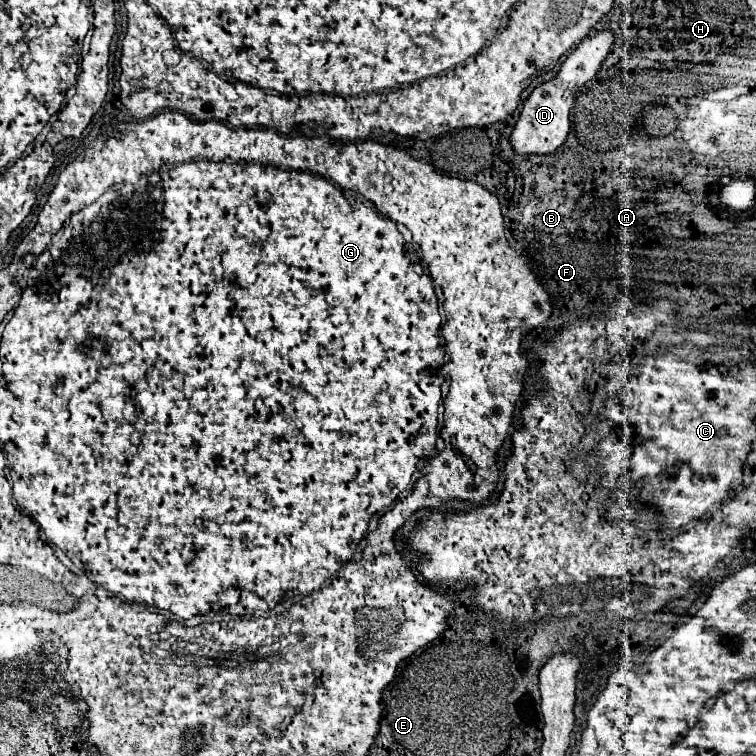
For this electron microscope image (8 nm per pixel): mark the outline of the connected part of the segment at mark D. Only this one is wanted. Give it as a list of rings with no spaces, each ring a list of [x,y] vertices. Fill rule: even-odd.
[[[608,30],[596,32],[594,36],[586,38],[570,56],[566,56],[558,74],[552,80],[542,82],[540,86],[532,90],[510,134],[510,144],[514,154],[550,154],[564,144],[570,132],[570,108],[572,108],[574,96],[588,80],[596,76],[596,70],[600,68],[606,54],[610,52],[612,42],[614,42],[614,36]]]

